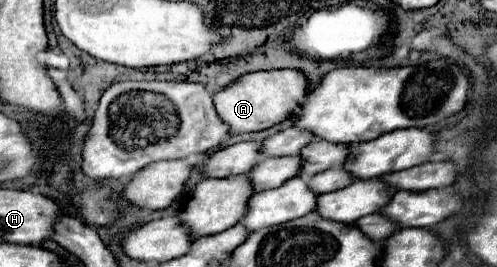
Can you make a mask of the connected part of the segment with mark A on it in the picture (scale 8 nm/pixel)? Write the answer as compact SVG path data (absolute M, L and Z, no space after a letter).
M297 70L249 72L239 76L237 82L215 92L213 102L219 118L229 126L231 134L243 134L271 128L289 118L291 114L295 114L305 102L305 92L307 92L307 78Z

